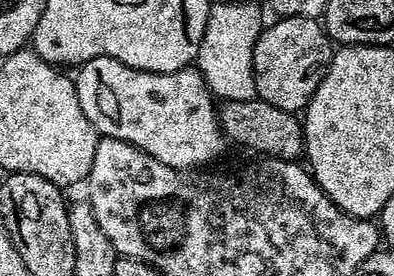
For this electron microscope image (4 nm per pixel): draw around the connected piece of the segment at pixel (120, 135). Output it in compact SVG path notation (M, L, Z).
M112 57L99 58L99 65L100 81L108 92L108 110L104 113L108 121L95 122L97 134L138 147L173 171L192 171L197 167L204 167L196 165L204 165L207 161L214 160L223 151L226 141L222 136L217 106L212 106L214 94L205 83L204 75L199 68L189 67L173 73L151 73L131 69L130 66L122 65Z

